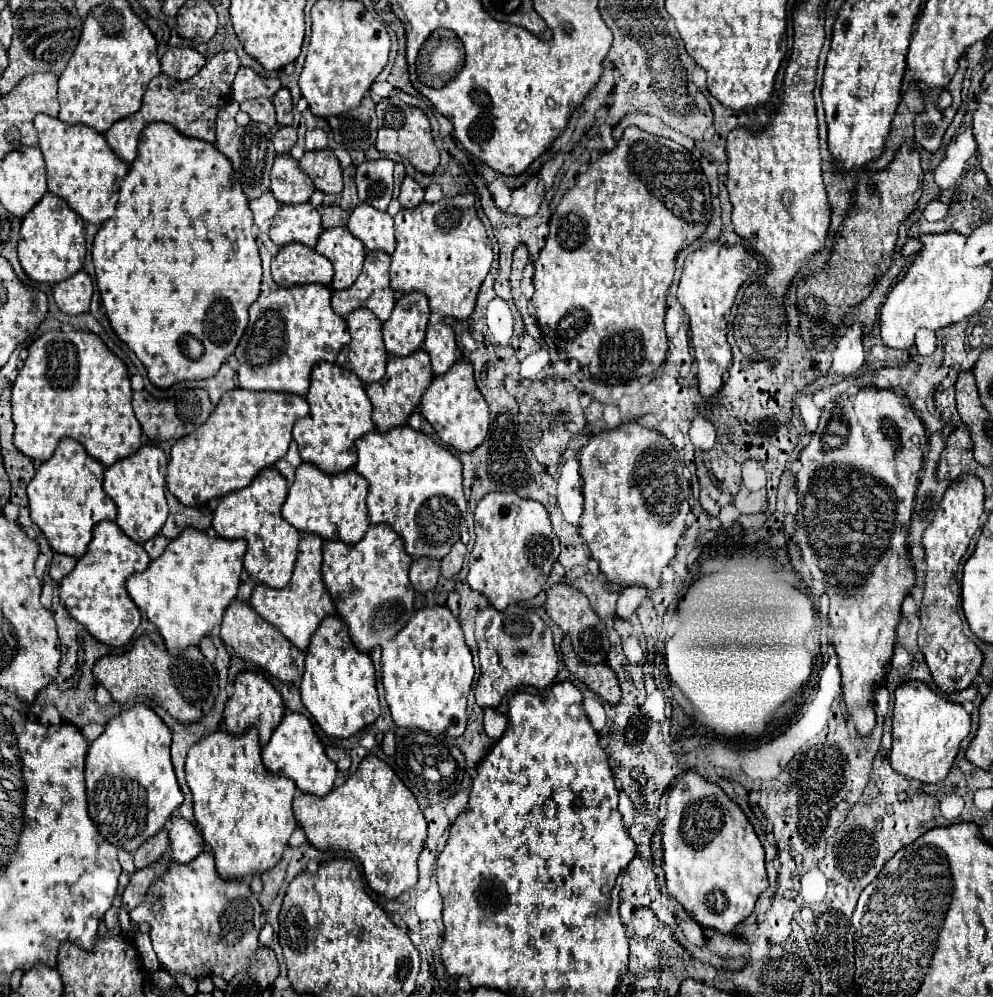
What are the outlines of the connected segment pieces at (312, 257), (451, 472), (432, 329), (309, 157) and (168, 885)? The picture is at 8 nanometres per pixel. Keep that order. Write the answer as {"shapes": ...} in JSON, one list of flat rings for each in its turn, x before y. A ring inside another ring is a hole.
{"shapes":[[[289,243,273,257,271,275,281,287,303,283,329,285,333,279,333,265,311,247,303,243]],[[409,425,395,427,387,433,369,431,359,441,357,447,357,465,355,471,361,473,369,481,369,495,367,495,367,509,371,523,387,523,391,525,403,539,405,551,411,557,433,557,443,559,453,543,459,541,461,529,467,521,467,499,463,495,463,475,461,463,453,453,441,445,437,445,431,435,423,431,415,431]],[[443,321,431,323,427,327,427,335,425,335,425,349,427,349,429,357,431,357,433,373,443,375,457,359,455,357,457,341,455,341,453,329]],[[331,149,305,151,305,155,299,159,299,167,311,177,311,181,315,183,315,189,323,193,343,191,341,167]],[[201,853,191,863,185,863,185,865,173,861,169,865,169,873,151,885,145,901,137,909,133,909,129,915,131,915,131,921,135,923,147,921,151,925,149,935,153,941,153,949,165,971,187,973,191,977,201,977,213,971,213,973,219,973,225,981,231,981,231,977,237,971,247,967,253,951,259,947,257,937,263,927,261,905,257,897,253,895,253,891,249,889,249,885,243,879,221,879,215,869,213,853],[157,899,163,905,159,911,153,911,153,903]]]}

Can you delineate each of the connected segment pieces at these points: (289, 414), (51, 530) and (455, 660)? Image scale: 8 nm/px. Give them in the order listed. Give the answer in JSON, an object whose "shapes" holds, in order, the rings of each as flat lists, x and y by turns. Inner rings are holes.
{"shapes":[[[241,387,223,393,215,411,201,427,173,443,167,465,169,491,183,505,195,505,247,487,261,469,285,457,293,425,307,413,309,405,301,395,245,391]],[[69,437,61,439,49,461,43,461,33,481,27,485,31,519,45,533,49,545,57,553,81,557,91,541,91,529,95,523,109,519,115,521,117,505,103,491,105,467,89,457,79,441]],[[441,605,419,609,407,625,383,645,383,687,391,717,399,727,459,737,467,725,467,695,475,667,457,617]]]}

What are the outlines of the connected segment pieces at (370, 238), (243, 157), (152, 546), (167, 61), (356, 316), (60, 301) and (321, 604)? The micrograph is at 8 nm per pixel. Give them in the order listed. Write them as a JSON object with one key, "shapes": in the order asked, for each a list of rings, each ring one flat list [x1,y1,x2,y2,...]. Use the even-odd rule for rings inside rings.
{"shapes":[[[359,203,351,217,347,229,363,241,365,249,375,251,383,249,385,253,393,253,395,249,395,229,393,229,393,217,385,211,377,211,375,207,367,203]],[[231,101,223,109,219,109,215,145,231,161,235,177,239,179,247,199,255,199,255,197,259,197,261,193,265,193,269,189,269,171,271,171,273,159,275,159,277,153,275,153,275,149,271,145,269,127,263,125,263,123,253,123,253,121,249,125,245,125,245,127,239,127,235,123,237,111,239,111,239,103,237,101]],[[155,535,153,539,149,539,143,547,145,547,145,551,149,553,149,557,151,559,157,559,163,551,165,551,165,545,167,545,169,541,163,537,163,535]],[[171,47,161,57,161,69,173,79,191,79,207,63,205,55,191,47]],[[355,309,347,315,351,343,337,355,337,365,351,369,363,383,381,381,387,365,387,351,383,343,381,321,367,309]],[[79,271,53,287,53,299,57,307,67,315,79,315,89,311,91,295,93,295,93,281,85,271]],[[305,533,299,543,299,557,295,563,293,577,287,587,273,589,267,585,257,585,251,595,253,609,271,625,275,625,297,649,305,651,309,647,309,639,319,627,319,623,327,615,335,615,337,609,331,601,331,595,327,593,327,587,321,579,321,563,323,563,323,539,313,533]]]}

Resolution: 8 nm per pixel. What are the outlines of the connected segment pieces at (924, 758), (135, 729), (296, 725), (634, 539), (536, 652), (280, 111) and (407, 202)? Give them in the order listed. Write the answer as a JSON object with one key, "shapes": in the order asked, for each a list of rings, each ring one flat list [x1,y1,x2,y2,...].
{"shapes":[[[907,681,895,691,893,707,893,749,891,749,891,767,907,777,921,783,937,783,947,777,951,765,957,757,961,741,971,731,971,719,963,705,949,703,935,695,921,681]],[[143,703,113,717,105,725,103,735,89,745,85,759,89,815,99,833,115,847,133,853,141,843,161,831,171,813,183,803,169,747,169,727]],[[293,711,285,713,279,727,273,731,271,741,263,747,261,757,271,773,293,779,297,789,301,789,303,793,313,793,323,797,333,789,337,777,337,765,325,755,325,747,315,735,311,721,301,713,293,713]],[[637,421,625,423,613,431,601,431,581,449,581,477,585,509,581,515,581,535,591,549,591,557,599,563,601,573,609,583,619,587,643,585,651,591,661,585,661,571,677,553,677,541,685,531,689,513,689,481,683,477,685,465,677,459,673,445,657,431,641,427]],[[509,605,505,611,497,611,495,607,485,607,483,611,479,611,477,621,475,621,475,637,477,637,477,645,479,645,479,665,481,665,481,677,475,689,475,701,479,707,487,709,497,709,503,701,503,697,513,691,513,689,523,689,523,687,537,687,543,689,547,685,553,683,553,679,557,677,557,651,553,645,553,635,551,629,529,609,521,607,521,605]],[[281,87,275,97,273,97,273,105,277,111,277,123,279,125,291,125,293,123,293,103,291,103,291,93,287,87]],[[405,175,403,183,401,183,399,201,401,201,401,207,409,207,409,209,417,207,423,201,423,189,421,189,421,185,413,177,409,177,409,175]]]}

